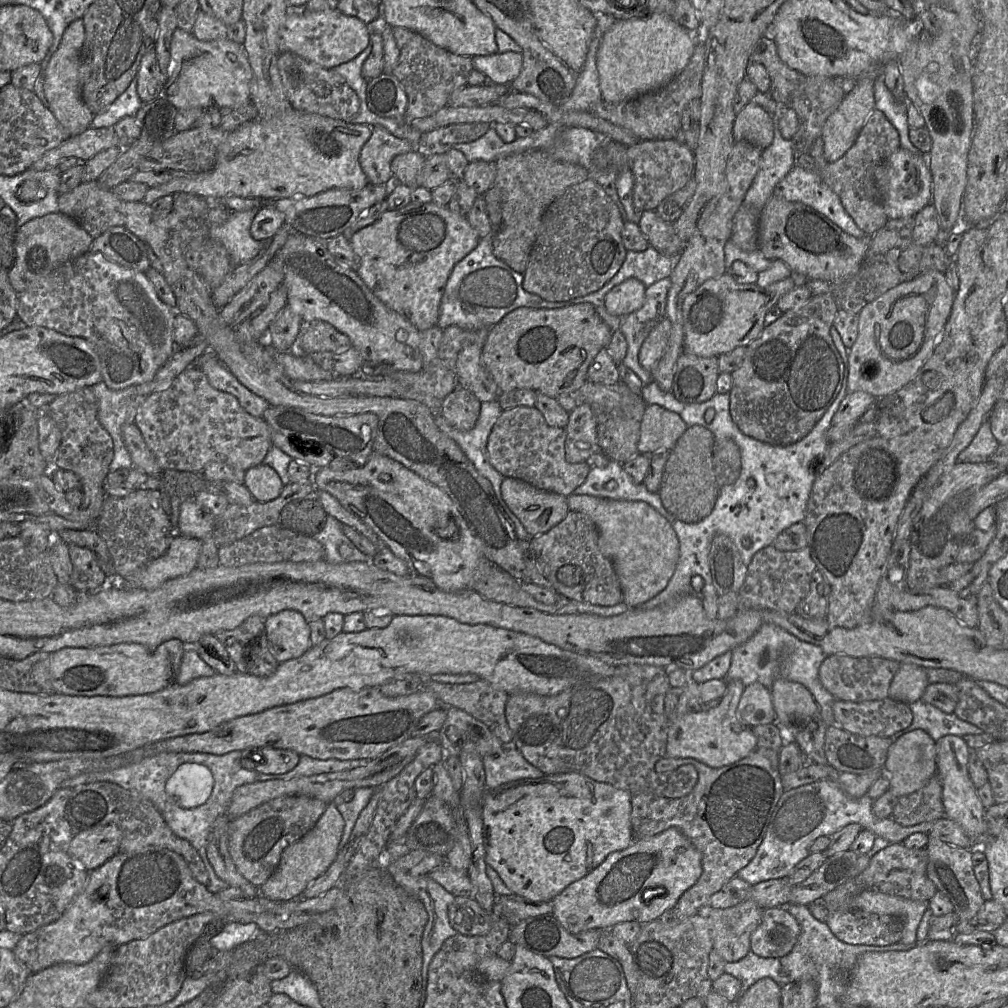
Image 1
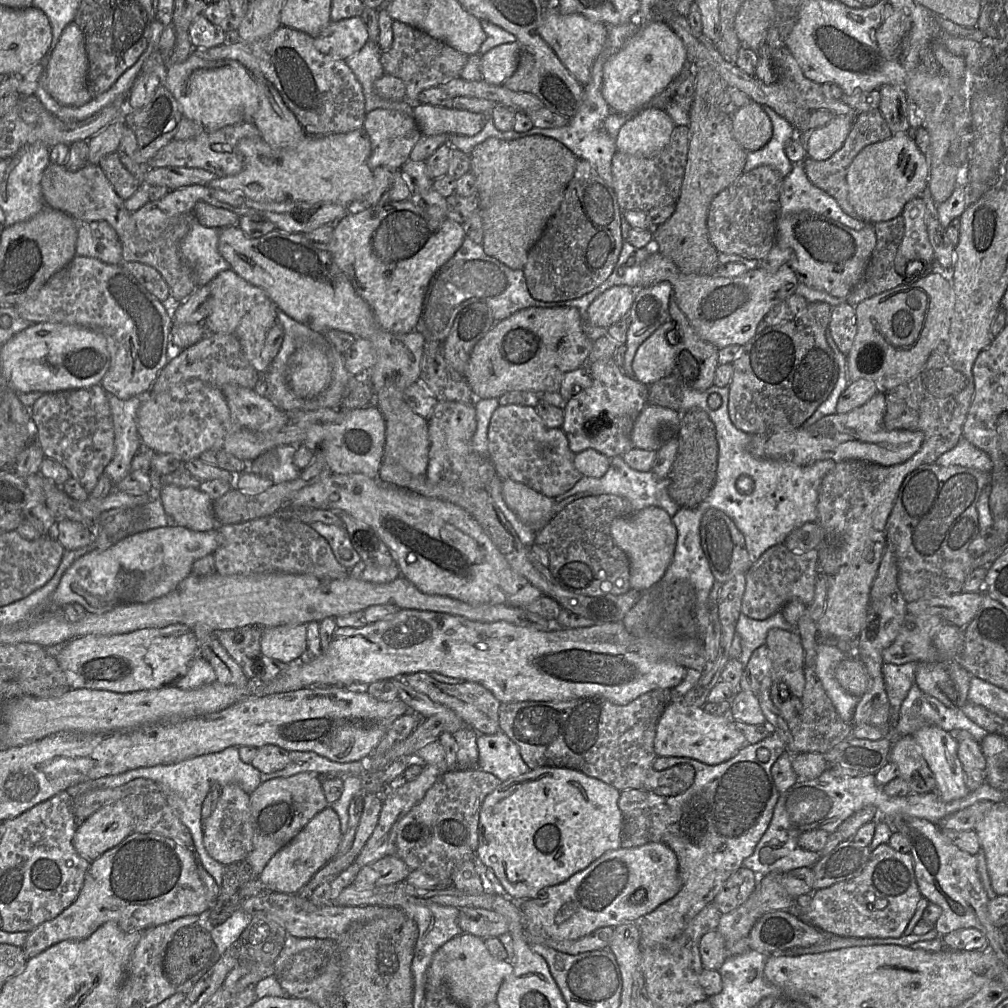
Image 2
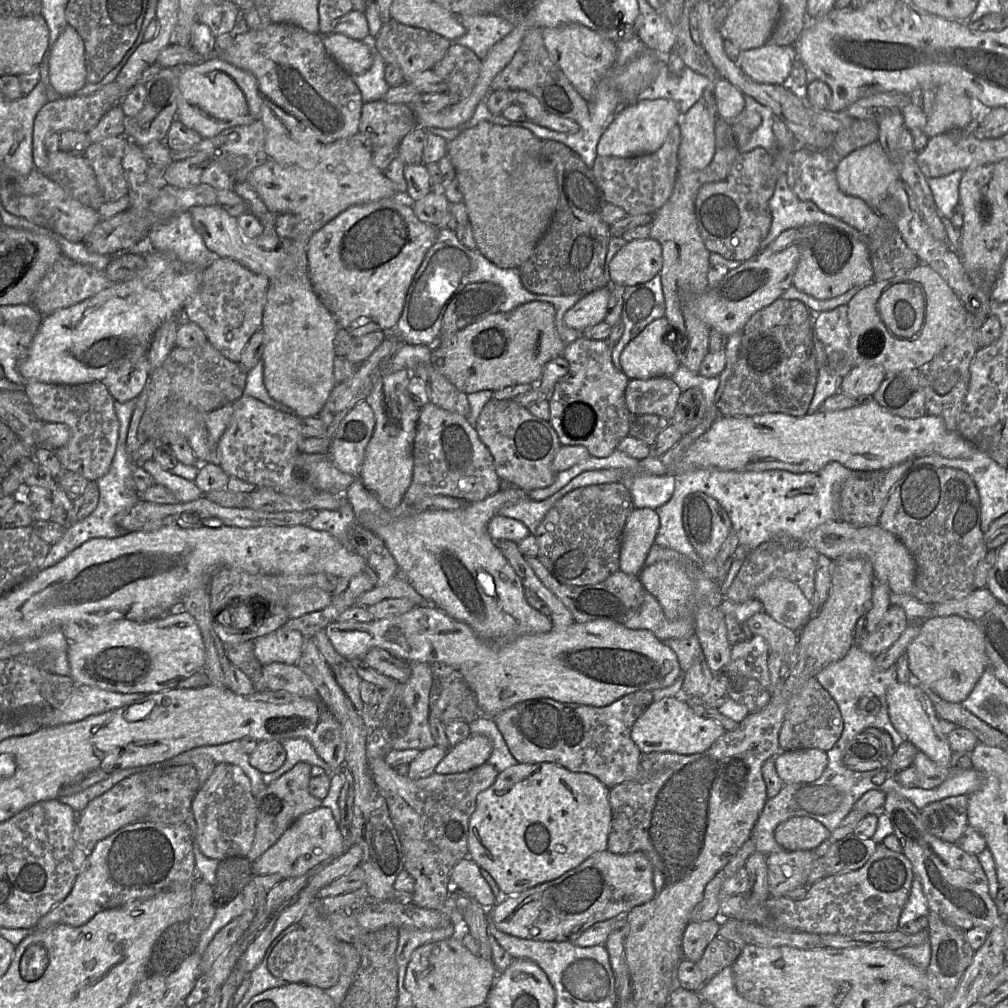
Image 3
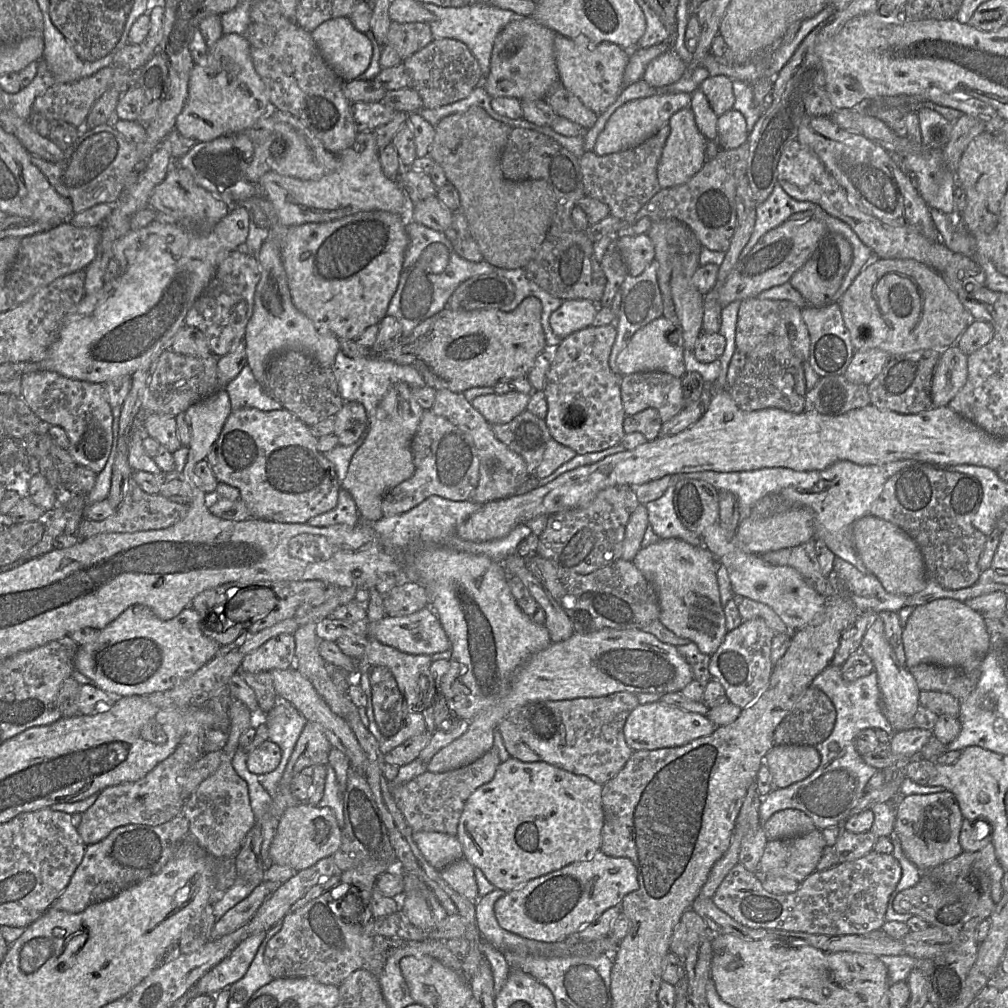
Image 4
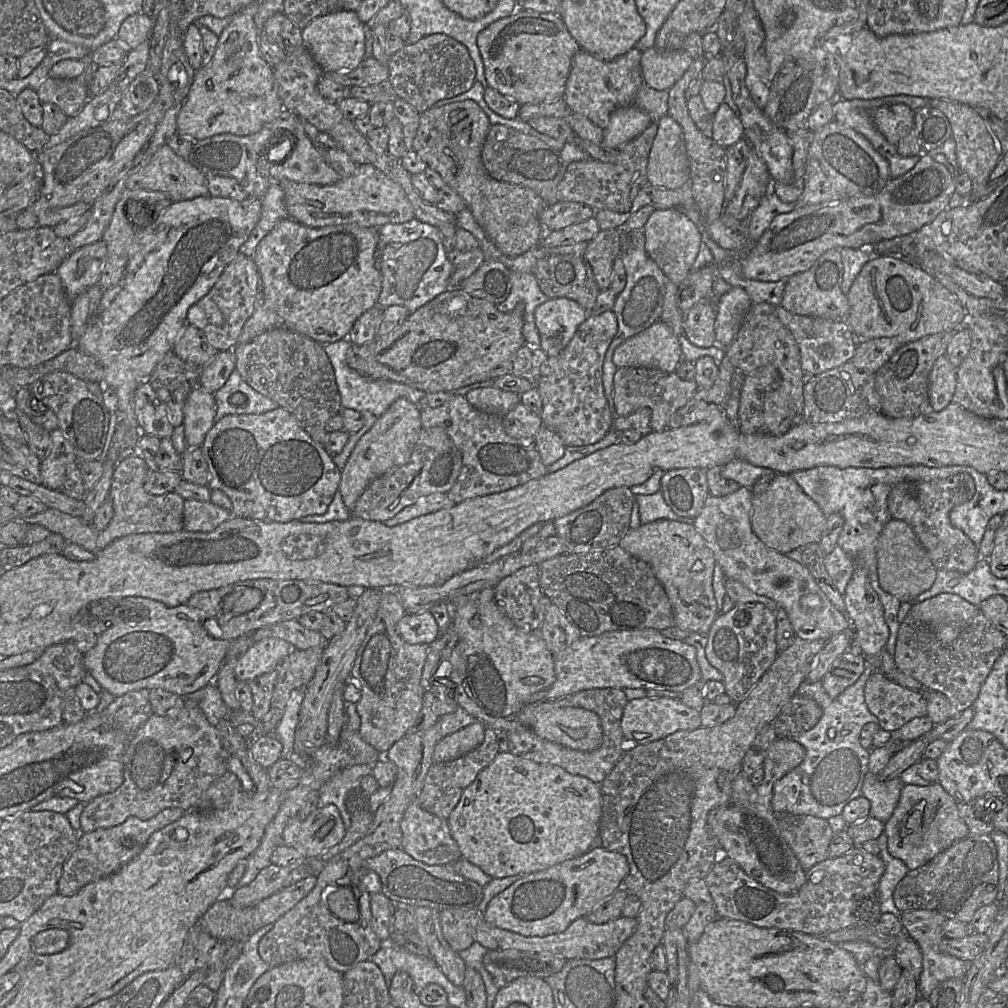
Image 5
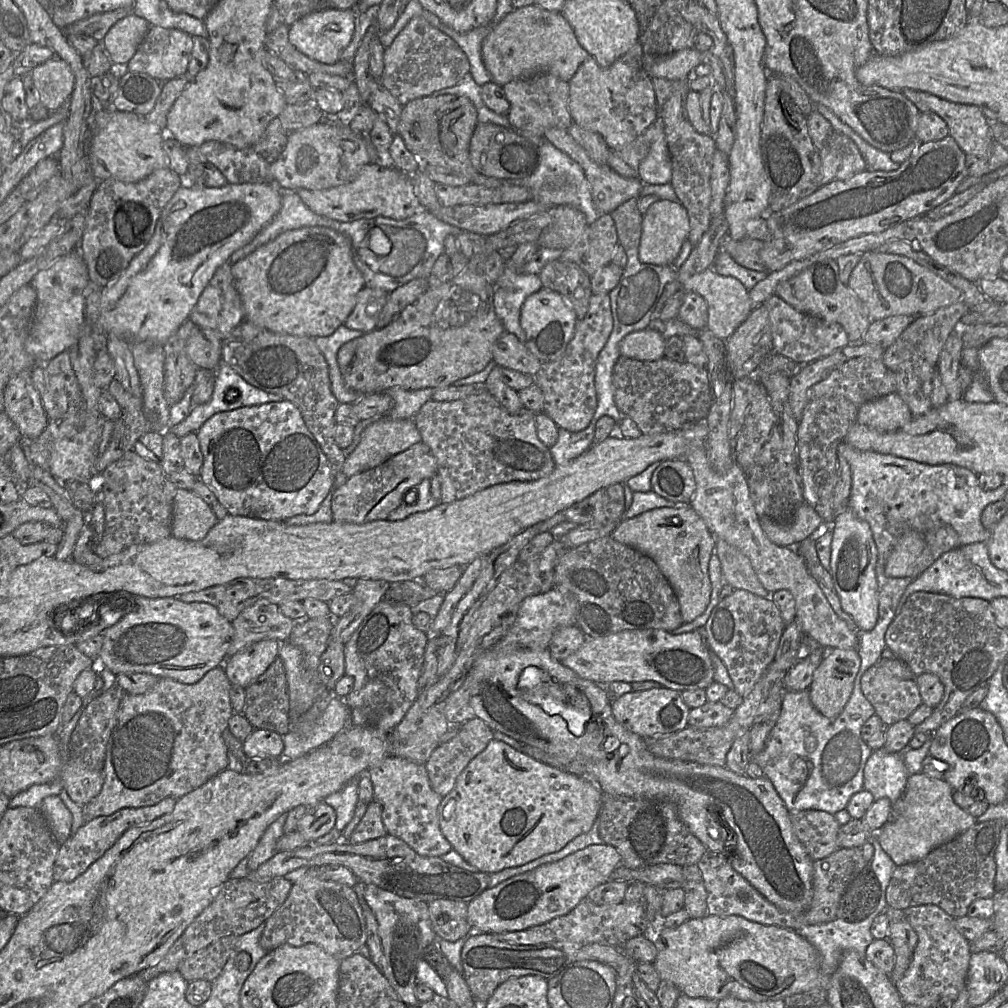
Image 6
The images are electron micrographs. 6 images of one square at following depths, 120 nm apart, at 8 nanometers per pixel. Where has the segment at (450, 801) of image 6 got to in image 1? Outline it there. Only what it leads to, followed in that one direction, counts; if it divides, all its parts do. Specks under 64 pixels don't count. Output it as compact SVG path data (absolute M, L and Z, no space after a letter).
M578 772L543 775L540 778L519 779L485 792L483 805L483 844L486 863L493 867L504 884L514 894L533 901L552 901L569 884L584 877L600 865L614 851L627 848L633 842L631 829L631 792L615 788L605 782L598 782Z

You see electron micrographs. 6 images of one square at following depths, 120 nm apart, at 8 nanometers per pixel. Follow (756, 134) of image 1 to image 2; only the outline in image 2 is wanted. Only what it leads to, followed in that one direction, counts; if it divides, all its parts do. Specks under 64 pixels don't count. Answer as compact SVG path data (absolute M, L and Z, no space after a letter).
M750 101L731 115L731 130L735 140L746 150L763 148L773 135L772 122L761 104Z

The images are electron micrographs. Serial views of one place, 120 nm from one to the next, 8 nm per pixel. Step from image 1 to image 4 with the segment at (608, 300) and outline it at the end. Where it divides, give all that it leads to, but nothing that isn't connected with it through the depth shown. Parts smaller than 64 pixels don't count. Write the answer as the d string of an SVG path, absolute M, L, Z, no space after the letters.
M586 299L564 300L549 318L554 334L563 340L574 332L591 326L599 304Z

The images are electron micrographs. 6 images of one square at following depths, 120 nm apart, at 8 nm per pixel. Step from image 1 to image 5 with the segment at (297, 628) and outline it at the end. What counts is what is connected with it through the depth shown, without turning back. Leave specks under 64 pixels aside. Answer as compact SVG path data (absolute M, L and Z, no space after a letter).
M276 637L265 638L254 643L235 664L236 680L248 682L278 669L292 649L292 644Z

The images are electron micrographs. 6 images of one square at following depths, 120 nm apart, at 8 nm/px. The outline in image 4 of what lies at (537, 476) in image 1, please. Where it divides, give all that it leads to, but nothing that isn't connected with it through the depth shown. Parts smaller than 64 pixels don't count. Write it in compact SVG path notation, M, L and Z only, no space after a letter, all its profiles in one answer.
M528 409L505 424L493 424L495 437L525 461L529 475L534 475L540 465L547 443L552 439L545 419L532 414Z

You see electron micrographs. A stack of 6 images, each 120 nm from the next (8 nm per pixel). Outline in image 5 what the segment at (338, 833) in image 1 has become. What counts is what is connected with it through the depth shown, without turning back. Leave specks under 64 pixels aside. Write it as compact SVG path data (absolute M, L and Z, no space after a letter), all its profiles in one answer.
M334 804L319 806L305 819L297 816L286 825L282 844L310 858L325 858L345 835L345 827Z

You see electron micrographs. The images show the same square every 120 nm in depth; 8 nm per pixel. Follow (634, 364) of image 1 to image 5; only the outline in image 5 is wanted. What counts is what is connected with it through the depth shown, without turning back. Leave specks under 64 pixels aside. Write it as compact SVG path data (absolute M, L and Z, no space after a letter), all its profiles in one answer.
M643 230L620 232L620 246L620 256L626 270L626 285L615 298L613 311L617 318L618 330L605 354L602 376L604 393L613 414L613 379L618 368L613 362L614 351L627 339L660 320L665 299L665 286L668 280L656 262L647 255L645 251L645 237Z

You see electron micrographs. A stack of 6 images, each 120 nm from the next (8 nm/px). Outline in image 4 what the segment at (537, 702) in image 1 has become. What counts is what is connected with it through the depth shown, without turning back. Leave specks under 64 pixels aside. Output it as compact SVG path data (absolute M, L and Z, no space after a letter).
M626 691L601 697L536 701L514 709L499 723L497 729L511 757L523 762L544 761L574 774L585 775L603 785L624 767L633 753L625 741L623 727L629 714L638 705L637 695Z

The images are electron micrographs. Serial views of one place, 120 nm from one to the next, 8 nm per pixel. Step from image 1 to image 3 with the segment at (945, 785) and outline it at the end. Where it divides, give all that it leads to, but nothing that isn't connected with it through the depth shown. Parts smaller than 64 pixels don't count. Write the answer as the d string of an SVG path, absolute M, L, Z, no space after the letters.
M896 681L889 687L886 699L889 718L903 738L937 765L950 767L952 750L947 735L941 730L940 718L928 695L919 687Z

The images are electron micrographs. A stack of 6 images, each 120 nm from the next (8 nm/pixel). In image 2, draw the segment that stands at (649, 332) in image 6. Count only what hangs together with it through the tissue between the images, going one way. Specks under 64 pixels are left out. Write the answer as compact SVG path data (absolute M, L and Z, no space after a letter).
M669 321L662 324L637 349L632 370L640 383L650 385L672 374L675 348L667 340L668 326Z

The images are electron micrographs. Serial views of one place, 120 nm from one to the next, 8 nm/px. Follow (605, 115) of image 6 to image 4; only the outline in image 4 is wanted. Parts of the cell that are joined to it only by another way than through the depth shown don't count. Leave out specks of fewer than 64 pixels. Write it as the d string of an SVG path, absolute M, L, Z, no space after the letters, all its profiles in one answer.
M557 35L554 52L559 80L587 108L600 115L615 102L624 88L623 76L630 51L610 42L594 43L586 38Z

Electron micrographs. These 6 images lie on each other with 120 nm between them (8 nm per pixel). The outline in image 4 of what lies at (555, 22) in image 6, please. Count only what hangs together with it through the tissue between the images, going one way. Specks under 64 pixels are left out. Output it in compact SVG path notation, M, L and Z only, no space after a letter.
M520 17L508 23L496 36L490 60L490 71L483 86L490 96L518 100L544 99L549 88L559 81L554 40L557 34L531 17Z

